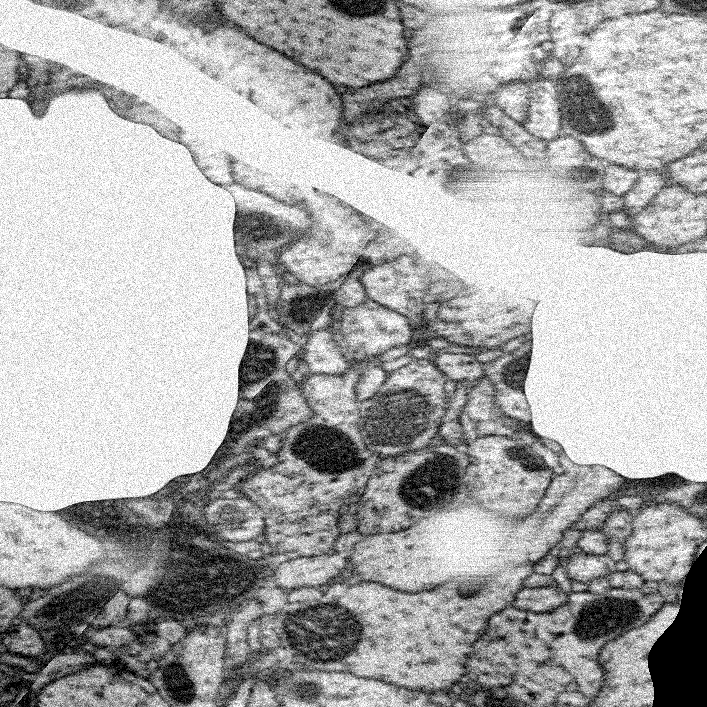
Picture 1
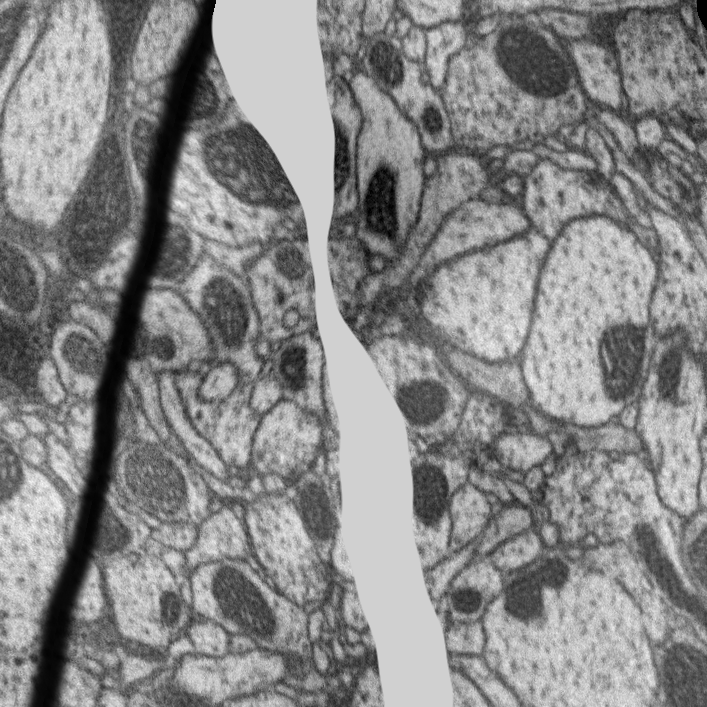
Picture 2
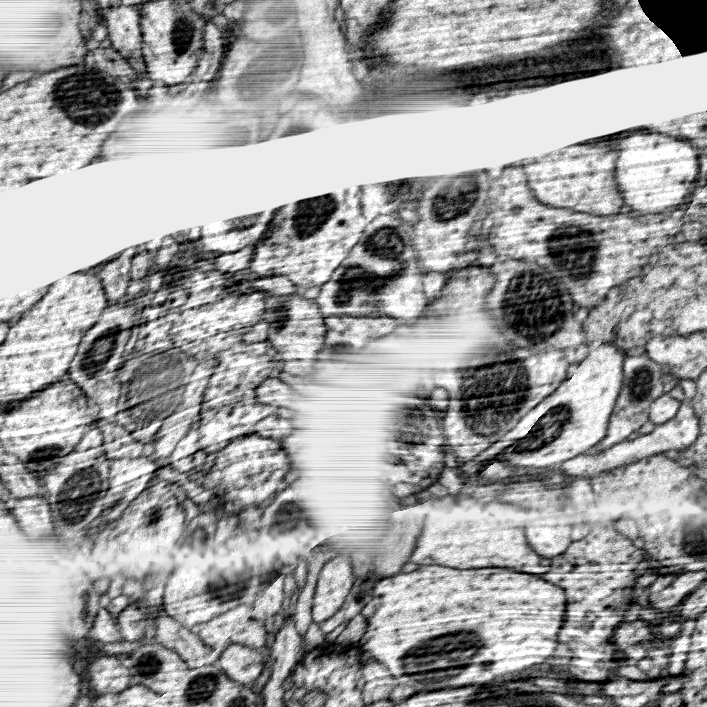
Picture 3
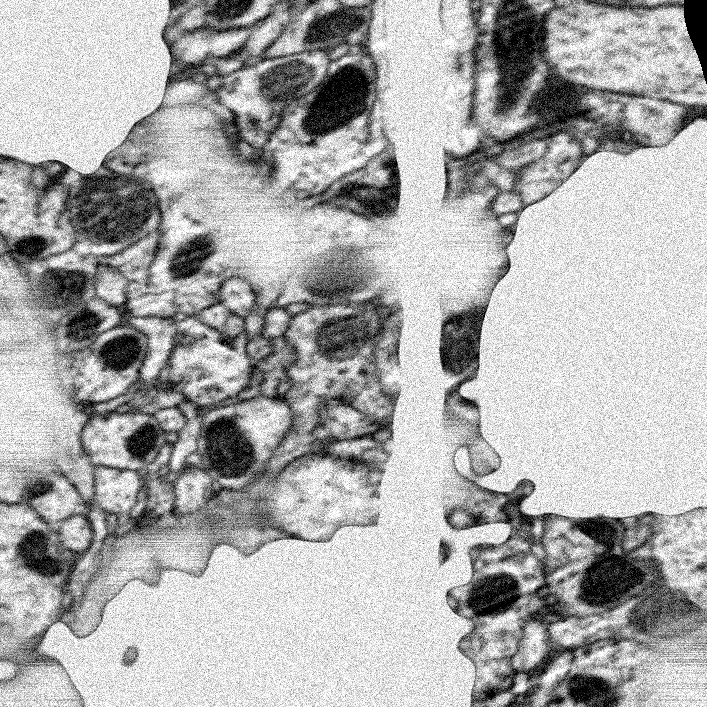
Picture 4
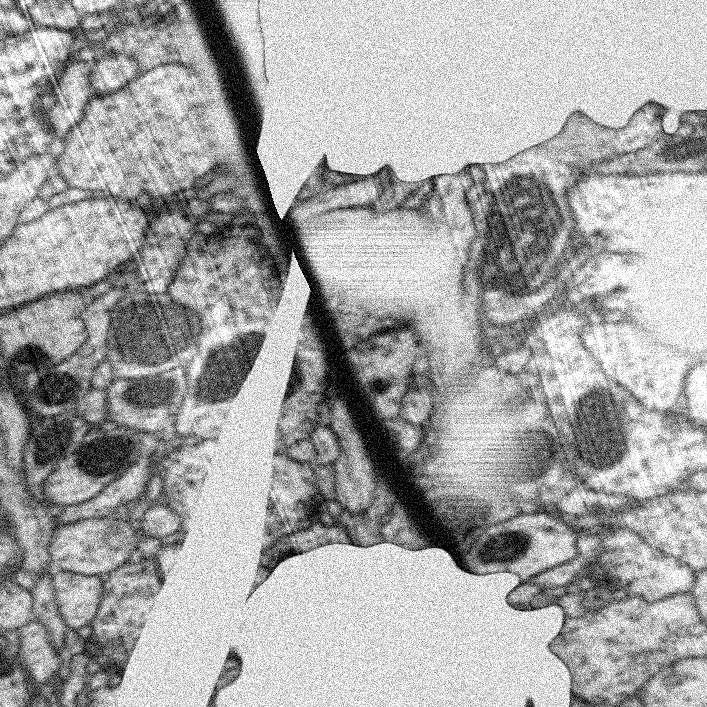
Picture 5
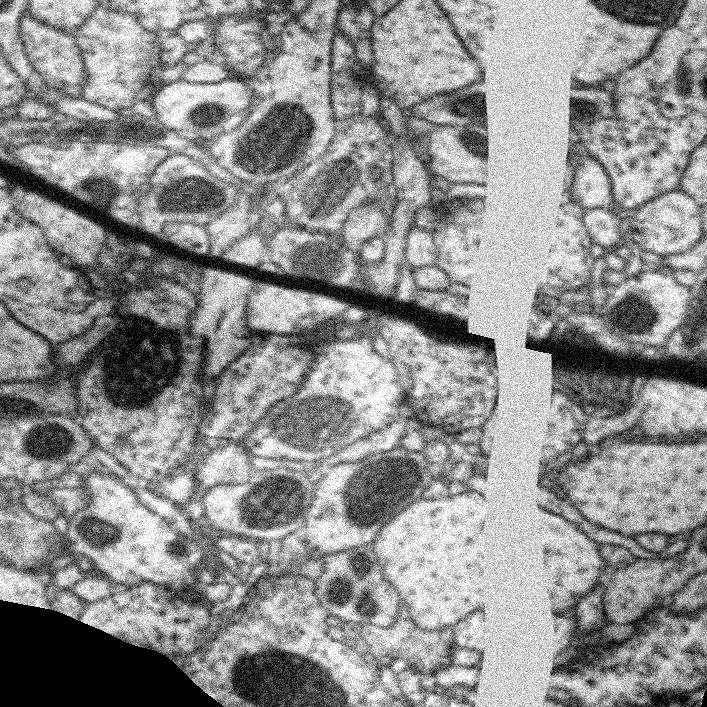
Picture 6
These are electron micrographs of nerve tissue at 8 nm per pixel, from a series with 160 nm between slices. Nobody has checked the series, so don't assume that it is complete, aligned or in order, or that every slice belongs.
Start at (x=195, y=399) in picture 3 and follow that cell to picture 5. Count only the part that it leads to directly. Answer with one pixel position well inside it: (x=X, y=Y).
(x=152, y=404)

